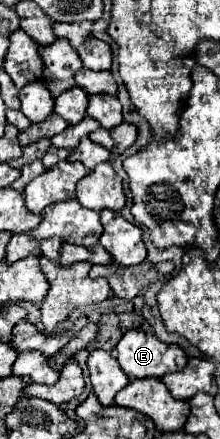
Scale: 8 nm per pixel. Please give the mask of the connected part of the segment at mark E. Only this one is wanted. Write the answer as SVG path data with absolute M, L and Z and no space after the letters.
M138 329L126 331L124 337L118 341L116 351L118 351L118 363L128 377L164 377L170 371L182 371L188 363L186 353L178 345L162 343L154 335L148 335Z

